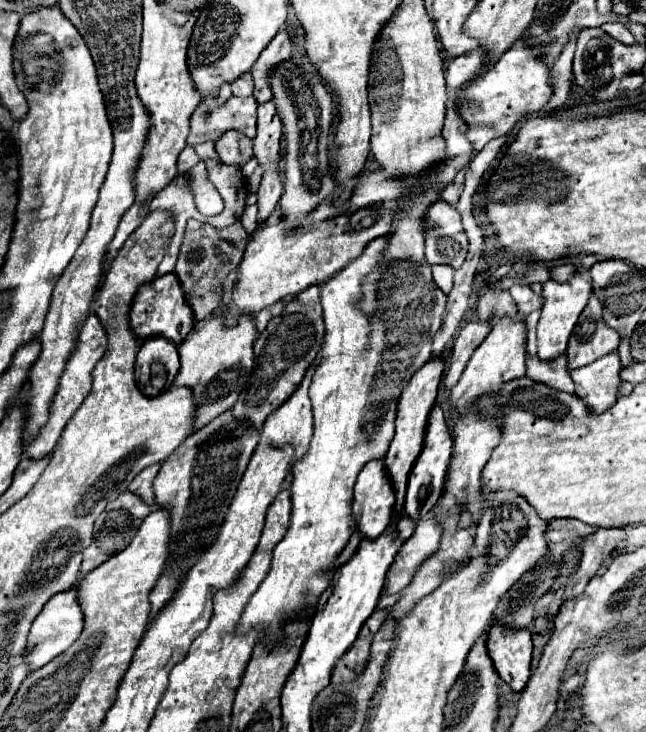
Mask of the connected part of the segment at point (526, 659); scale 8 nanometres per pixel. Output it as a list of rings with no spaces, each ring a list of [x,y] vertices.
[[[500,622],[488,632],[488,654],[498,676],[516,692],[524,690],[530,678],[532,640],[528,630],[510,630]]]

